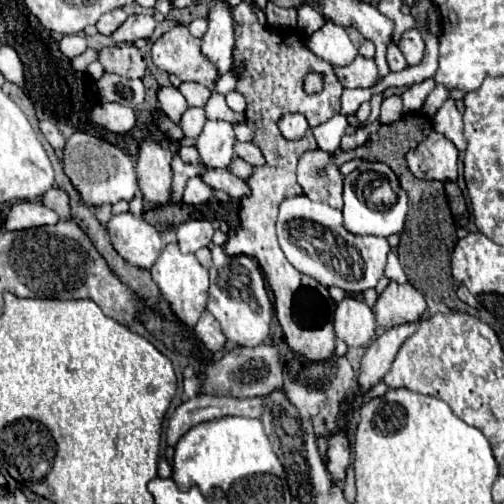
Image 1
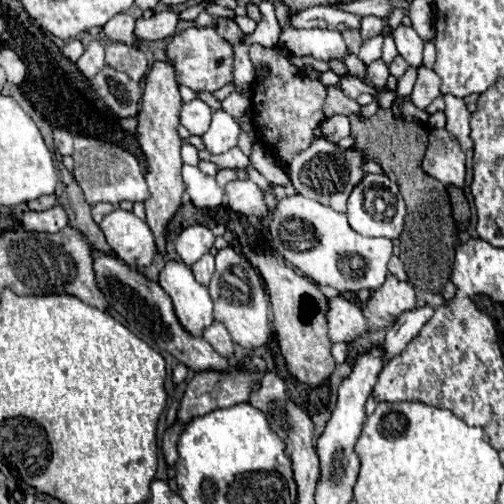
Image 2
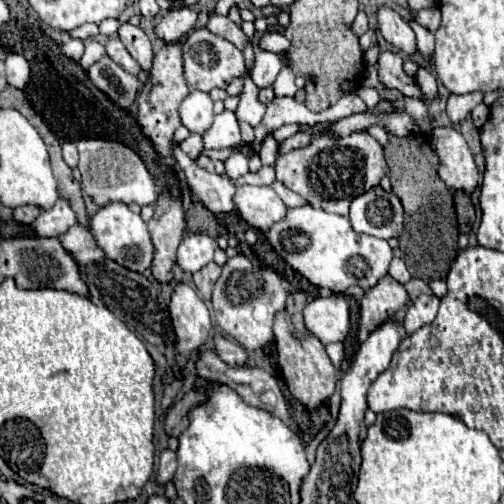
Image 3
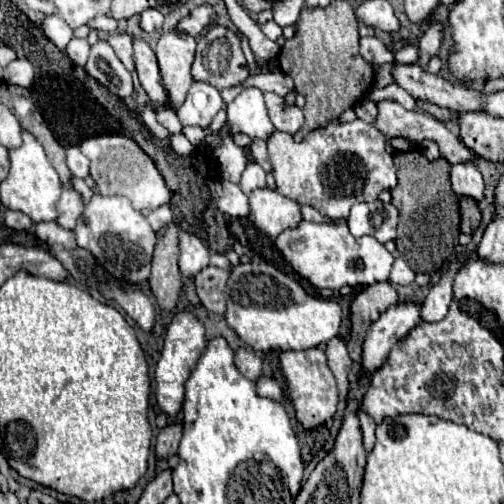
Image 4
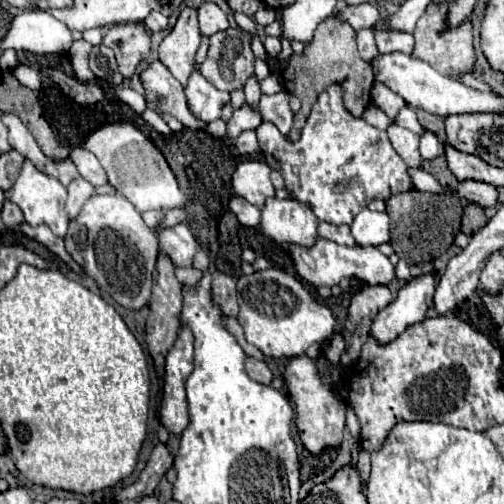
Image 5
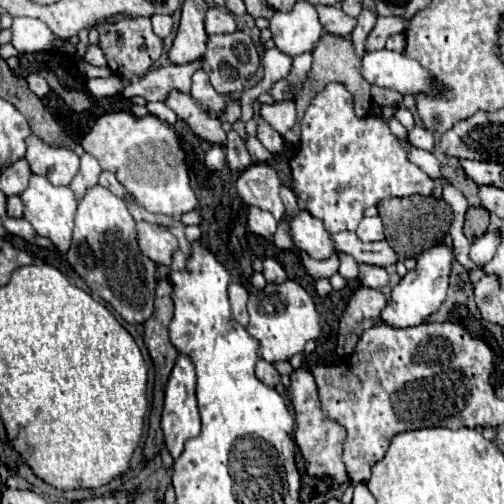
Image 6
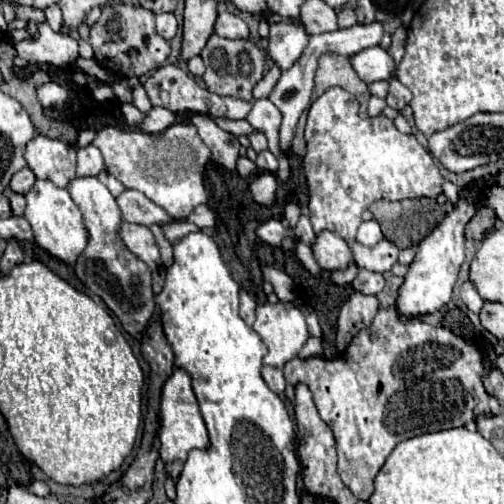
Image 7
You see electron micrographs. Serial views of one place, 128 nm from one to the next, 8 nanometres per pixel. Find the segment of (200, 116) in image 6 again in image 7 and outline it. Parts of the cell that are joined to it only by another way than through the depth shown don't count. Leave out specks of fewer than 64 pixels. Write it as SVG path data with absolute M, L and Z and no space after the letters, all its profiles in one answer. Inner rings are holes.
M194 114L194 116L190 116L190 120L198 128L198 134L204 140L204 144L212 150L214 162L218 162L220 166L224 166L230 172L236 172L236 162L240 158L238 138L224 132L222 128L218 128L214 124L214 120L210 120L208 116Z

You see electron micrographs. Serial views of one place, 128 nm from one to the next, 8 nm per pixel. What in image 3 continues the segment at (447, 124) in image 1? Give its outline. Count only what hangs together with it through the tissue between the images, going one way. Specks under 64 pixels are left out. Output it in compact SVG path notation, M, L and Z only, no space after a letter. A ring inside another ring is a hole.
M470 92L470 94L462 94L462 96L456 96L452 94L448 98L448 116L454 124L458 124L460 120L464 120L466 114L472 112L474 106L478 106L480 102L484 100L484 92Z

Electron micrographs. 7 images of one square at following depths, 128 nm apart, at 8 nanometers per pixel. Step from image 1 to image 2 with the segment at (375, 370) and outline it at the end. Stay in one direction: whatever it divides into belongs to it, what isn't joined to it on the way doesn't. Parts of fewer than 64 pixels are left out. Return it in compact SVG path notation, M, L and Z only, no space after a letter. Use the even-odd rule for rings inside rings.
M424 304L422 308L414 308L404 312L388 330L386 340L384 340L384 350L386 350L386 358L394 358L396 354L400 354L408 342L420 332L420 328L432 318L434 308L430 304Z

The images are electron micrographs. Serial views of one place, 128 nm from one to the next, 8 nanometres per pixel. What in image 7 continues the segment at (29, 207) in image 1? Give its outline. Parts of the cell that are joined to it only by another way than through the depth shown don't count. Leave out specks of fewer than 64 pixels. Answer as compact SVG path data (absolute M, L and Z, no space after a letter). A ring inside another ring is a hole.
M88 144L78 150L76 176L96 176L102 170L104 170L104 158L94 144Z

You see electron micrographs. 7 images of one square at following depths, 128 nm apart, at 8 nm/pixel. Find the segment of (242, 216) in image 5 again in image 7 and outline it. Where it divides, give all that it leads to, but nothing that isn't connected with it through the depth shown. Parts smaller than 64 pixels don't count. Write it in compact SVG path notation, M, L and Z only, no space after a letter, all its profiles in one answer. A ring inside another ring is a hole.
M268 220L268 222L260 224L256 234L258 234L260 240L268 242L270 246L282 246L284 238L288 236L288 228L282 222L278 222L278 220Z

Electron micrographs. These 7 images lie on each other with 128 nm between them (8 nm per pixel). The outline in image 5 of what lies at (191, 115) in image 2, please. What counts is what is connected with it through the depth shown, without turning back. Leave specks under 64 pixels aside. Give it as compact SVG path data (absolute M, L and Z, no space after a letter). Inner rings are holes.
M194 70L188 80L186 98L190 110L204 122L218 120L222 116L222 108L230 104L230 92L214 88L198 70Z

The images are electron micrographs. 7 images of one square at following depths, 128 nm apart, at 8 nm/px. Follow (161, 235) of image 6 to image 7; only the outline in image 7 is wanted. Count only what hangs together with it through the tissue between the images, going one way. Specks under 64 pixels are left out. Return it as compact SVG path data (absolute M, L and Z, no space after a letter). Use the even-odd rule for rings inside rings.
M122 222L120 224L120 238L124 240L126 248L132 250L142 262L146 262L152 270L160 266L160 252L154 244L154 238L146 226Z

